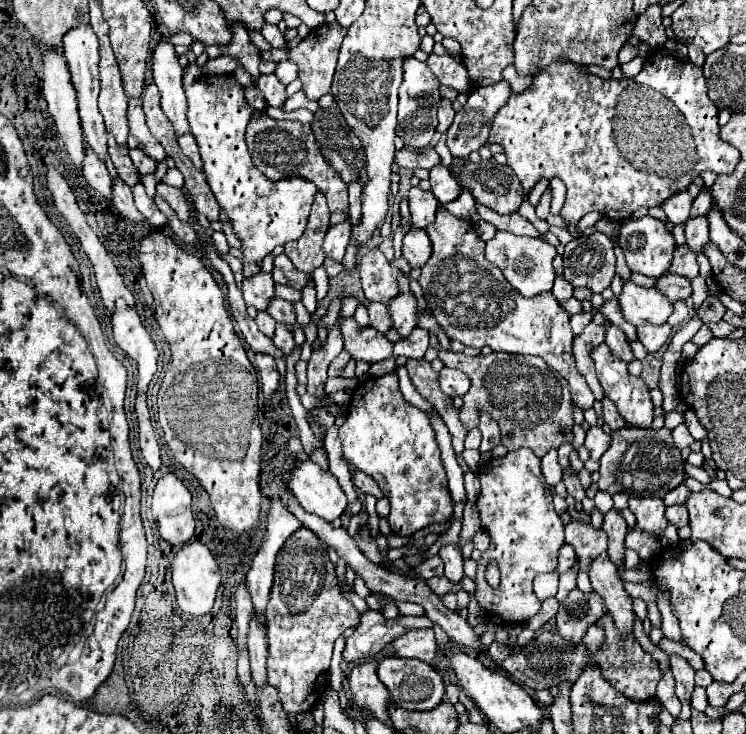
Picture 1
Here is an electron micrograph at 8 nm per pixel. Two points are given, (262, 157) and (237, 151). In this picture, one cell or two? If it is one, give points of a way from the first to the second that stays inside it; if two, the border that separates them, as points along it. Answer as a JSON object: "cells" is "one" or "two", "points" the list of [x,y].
{"cells":"two","points":[[254,109],[254,114],[247,124],[245,140],[255,168],[272,181],[282,180],[286,177],[301,177],[311,182]]}

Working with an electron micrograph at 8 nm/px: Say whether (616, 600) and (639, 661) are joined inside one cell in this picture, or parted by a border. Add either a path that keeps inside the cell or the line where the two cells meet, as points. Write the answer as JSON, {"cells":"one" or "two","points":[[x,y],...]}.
{"cells":"two","points":[[607,614],[613,619],[614,625],[617,627],[618,635],[620,637],[623,637],[625,639],[632,636]]}

